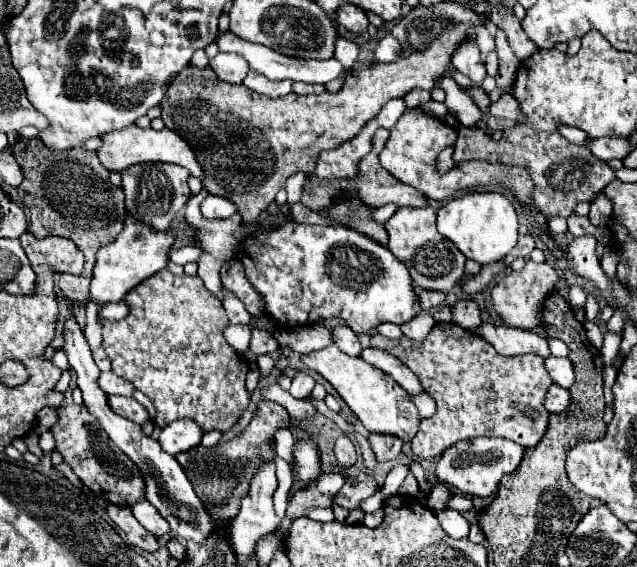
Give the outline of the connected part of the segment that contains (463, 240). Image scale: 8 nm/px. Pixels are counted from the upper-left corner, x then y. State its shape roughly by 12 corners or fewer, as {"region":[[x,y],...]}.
{"region":[[470,192],[438,210],[438,232],[480,264],[518,238],[514,204]]}

